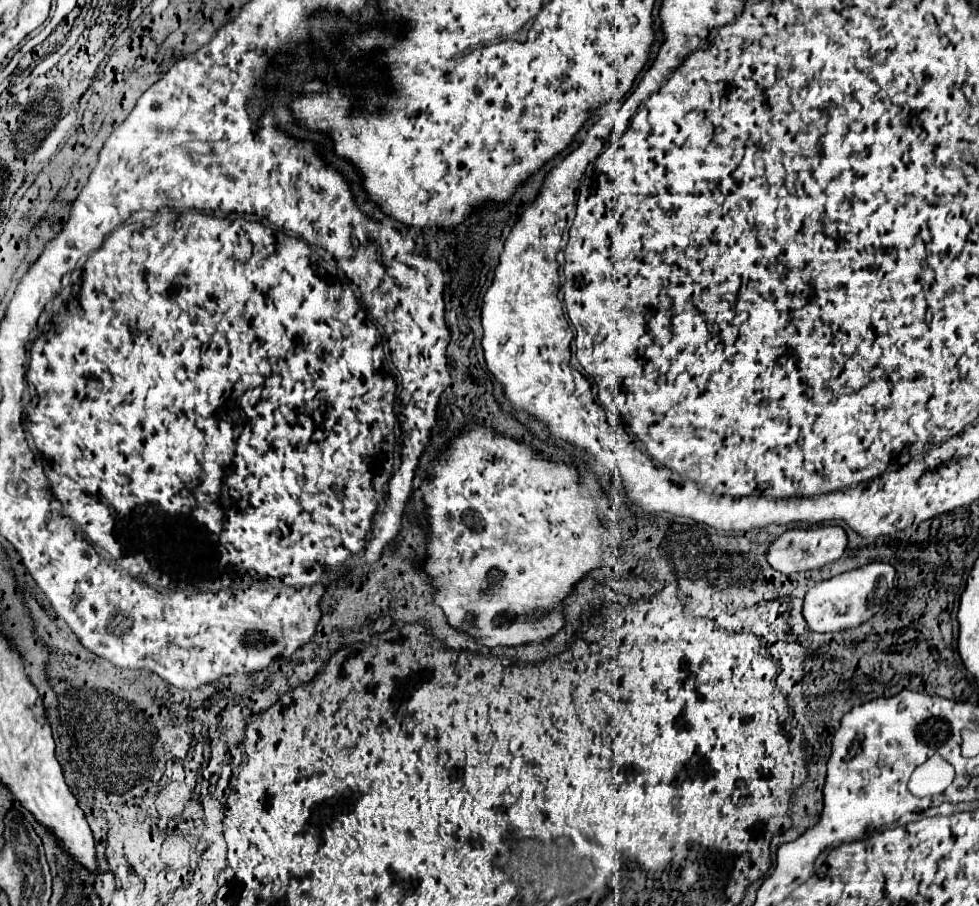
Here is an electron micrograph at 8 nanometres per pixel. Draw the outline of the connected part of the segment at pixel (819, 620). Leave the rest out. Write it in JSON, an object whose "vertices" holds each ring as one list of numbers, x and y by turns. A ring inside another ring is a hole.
{"vertices":[[867,563,853,571,835,575,807,591,803,603,803,617,809,623,809,627,817,633,835,633,859,627,883,607,889,591,893,589,895,575,895,567,887,563]]}

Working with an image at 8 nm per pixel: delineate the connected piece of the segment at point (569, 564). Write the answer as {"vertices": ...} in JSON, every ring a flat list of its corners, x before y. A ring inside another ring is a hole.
{"vertices":[[467,425,465,433,451,441,449,451,433,463,433,473,421,489,425,493,431,529,426,543,425,571,433,577,435,605,443,609,453,627,467,631,489,649,549,639,565,625,561,599,571,593,573,585,585,573,613,563,613,553,617,551,615,537,599,523,595,499,579,483,575,467,543,461,537,451,505,435,495,435,489,427],[489,569,501,569,505,573,497,583,499,593,483,591,489,583],[531,611,543,611,543,617,529,621,527,615],[467,615,473,615,471,625]]}

